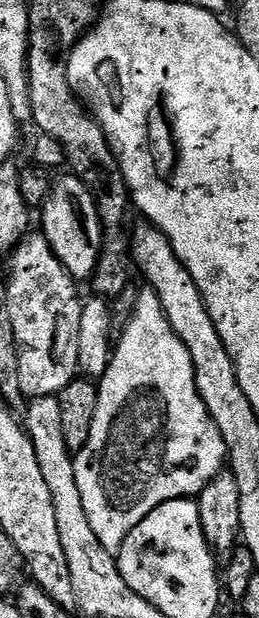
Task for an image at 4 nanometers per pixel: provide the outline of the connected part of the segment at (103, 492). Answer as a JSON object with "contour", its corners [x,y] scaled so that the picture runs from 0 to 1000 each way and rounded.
{"contour":[[[571,466],[548,469],[548,476],[529,482],[529,490],[514,495],[514,516],[486,524],[483,536],[471,540],[463,536],[444,553],[436,581],[421,586],[413,602],[382,615],[375,659],[367,660],[367,680],[351,686],[351,706],[324,725],[290,736],[282,751],[290,777],[305,783],[305,803],[320,803],[320,822],[336,828],[336,841],[351,841],[351,854],[367,859],[367,867],[382,867],[382,880],[398,880],[398,887],[413,887],[425,893],[463,892],[498,862],[583,828],[598,828],[598,822],[625,819],[633,812],[710,806],[722,796],[745,803],[772,799],[776,793],[799,790],[799,783],[853,762],[876,748],[861,706],[849,702],[830,680],[815,680],[815,673],[761,633],[737,570],[722,570],[707,550],[691,550],[691,544],[676,544],[676,537],[637,510],[637,500],[614,492],[614,479],[598,479],[587,469]]]}

